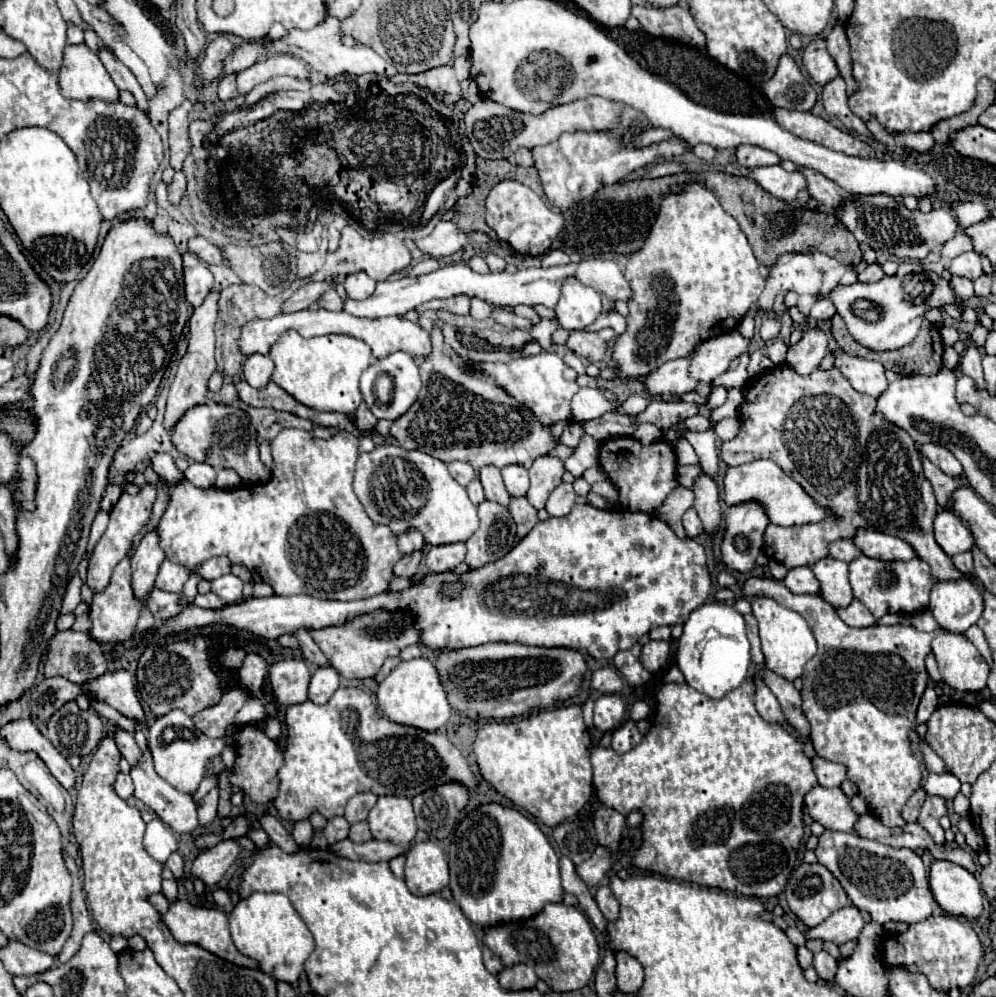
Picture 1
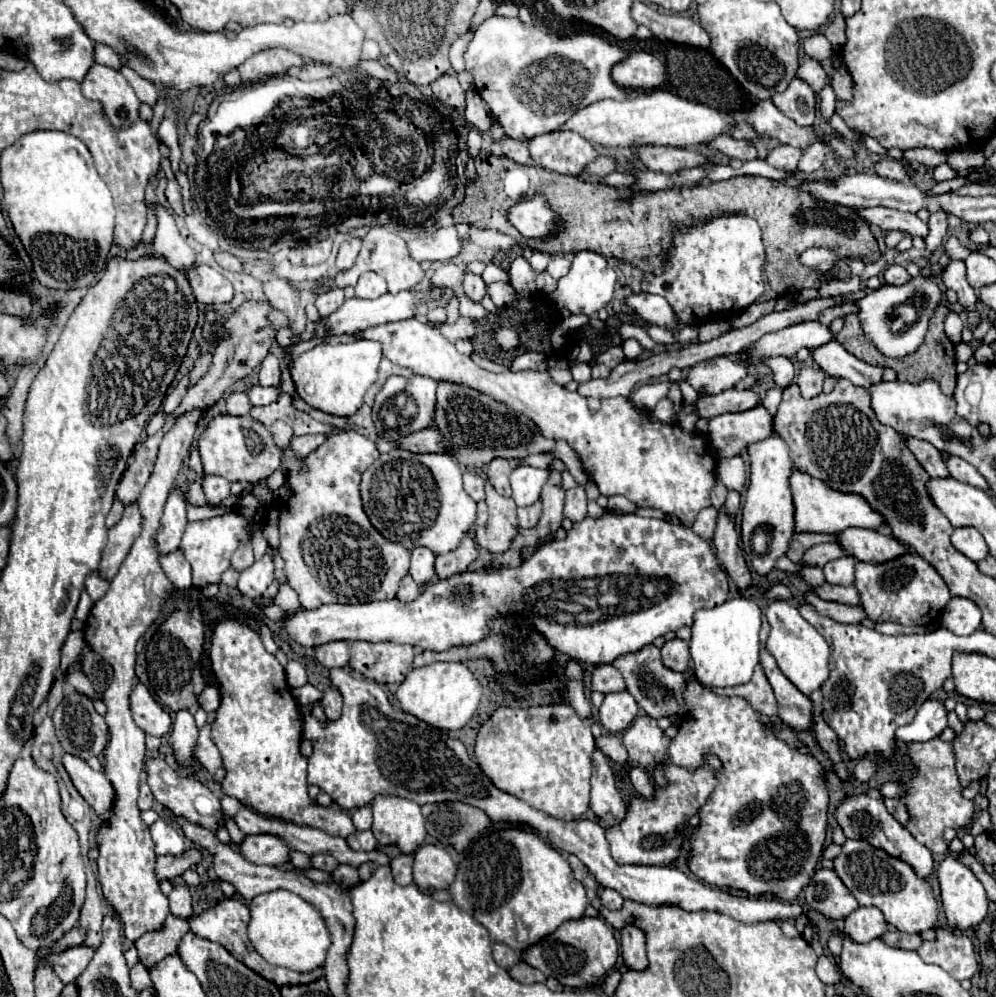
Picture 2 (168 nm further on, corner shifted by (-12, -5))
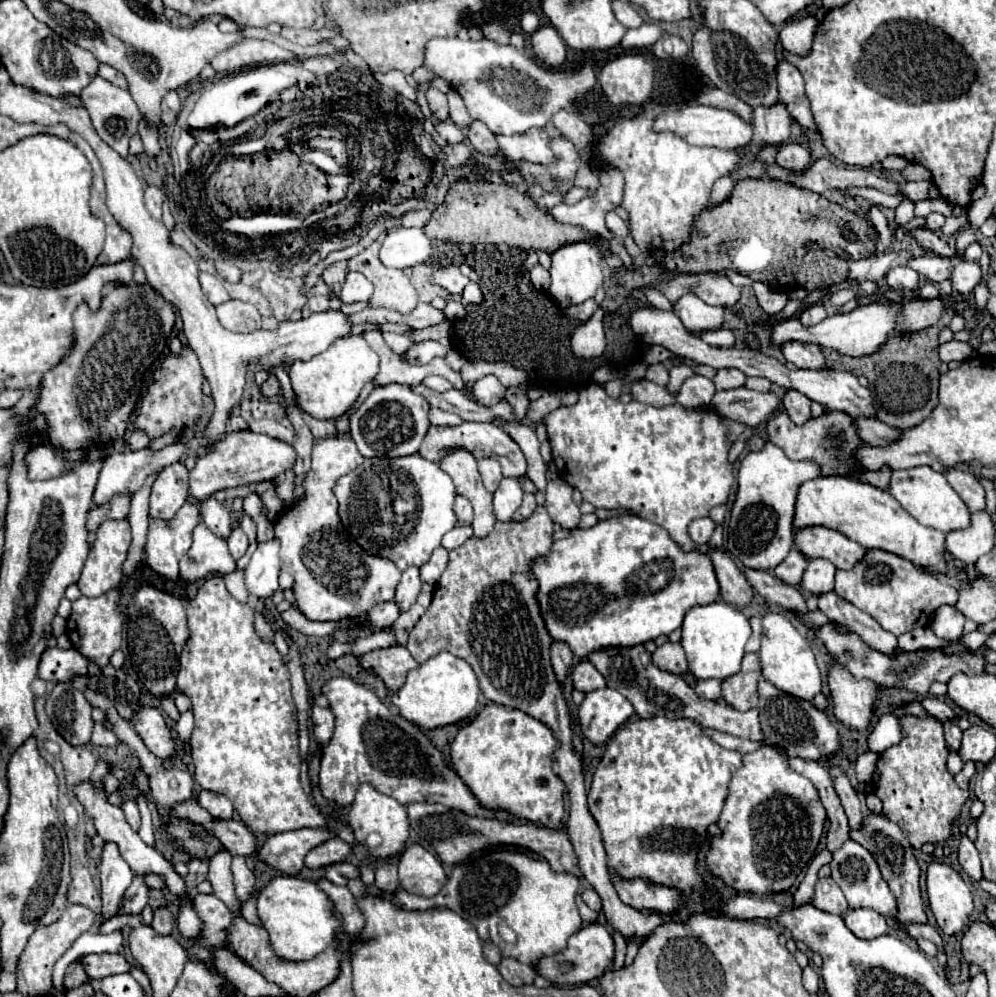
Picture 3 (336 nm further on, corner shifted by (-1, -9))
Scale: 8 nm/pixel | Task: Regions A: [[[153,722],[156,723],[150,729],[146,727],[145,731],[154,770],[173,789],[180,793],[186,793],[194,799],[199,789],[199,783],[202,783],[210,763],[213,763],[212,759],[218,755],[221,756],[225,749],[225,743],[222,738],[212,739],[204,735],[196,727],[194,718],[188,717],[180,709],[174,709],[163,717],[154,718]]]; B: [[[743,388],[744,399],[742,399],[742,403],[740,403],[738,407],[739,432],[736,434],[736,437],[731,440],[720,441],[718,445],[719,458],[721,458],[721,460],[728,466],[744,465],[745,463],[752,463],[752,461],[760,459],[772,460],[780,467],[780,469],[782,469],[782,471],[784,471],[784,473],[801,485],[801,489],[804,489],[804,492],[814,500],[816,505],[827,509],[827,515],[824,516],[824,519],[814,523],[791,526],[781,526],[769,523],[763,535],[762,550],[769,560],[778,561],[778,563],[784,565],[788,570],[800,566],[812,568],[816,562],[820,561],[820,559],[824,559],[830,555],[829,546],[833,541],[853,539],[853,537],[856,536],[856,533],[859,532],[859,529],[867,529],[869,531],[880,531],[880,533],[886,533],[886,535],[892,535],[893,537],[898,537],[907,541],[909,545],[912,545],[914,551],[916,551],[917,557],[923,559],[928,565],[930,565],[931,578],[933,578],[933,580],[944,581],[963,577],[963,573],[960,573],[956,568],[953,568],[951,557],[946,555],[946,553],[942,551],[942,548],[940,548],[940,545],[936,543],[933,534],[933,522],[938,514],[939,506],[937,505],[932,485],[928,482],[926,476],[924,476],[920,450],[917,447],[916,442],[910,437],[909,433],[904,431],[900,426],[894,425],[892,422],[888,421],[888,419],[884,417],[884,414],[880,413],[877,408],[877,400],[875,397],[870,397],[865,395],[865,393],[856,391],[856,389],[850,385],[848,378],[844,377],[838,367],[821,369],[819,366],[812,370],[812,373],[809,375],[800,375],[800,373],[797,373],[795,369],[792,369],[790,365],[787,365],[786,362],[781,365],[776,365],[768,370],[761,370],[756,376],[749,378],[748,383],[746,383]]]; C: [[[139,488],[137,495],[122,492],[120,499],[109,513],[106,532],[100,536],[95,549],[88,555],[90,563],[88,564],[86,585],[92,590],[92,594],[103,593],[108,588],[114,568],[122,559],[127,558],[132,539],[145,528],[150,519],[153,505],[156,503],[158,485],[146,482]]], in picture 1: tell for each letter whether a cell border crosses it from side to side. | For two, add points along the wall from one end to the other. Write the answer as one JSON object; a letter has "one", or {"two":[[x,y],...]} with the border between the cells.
{"A":"one","B":"one","C":"one"}

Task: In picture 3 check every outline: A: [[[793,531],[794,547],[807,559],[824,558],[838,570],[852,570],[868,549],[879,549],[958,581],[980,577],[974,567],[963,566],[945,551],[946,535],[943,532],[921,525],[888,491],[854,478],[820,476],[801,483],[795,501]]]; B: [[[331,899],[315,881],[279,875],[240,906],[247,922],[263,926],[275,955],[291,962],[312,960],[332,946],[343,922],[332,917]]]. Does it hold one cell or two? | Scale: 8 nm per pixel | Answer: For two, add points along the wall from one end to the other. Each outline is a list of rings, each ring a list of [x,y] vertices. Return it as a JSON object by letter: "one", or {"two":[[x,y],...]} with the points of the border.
{"A":{"two":[[795,531],[803,527],[823,525],[840,531],[867,549]]},"B":{"two":[[260,890],[256,896],[255,906],[260,925]]}}

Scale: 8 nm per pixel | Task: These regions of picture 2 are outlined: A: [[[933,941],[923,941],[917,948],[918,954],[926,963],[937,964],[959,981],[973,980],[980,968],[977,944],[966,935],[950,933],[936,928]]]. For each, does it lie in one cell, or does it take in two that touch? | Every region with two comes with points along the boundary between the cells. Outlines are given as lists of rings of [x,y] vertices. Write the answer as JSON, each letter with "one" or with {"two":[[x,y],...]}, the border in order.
{"A":"one"}

